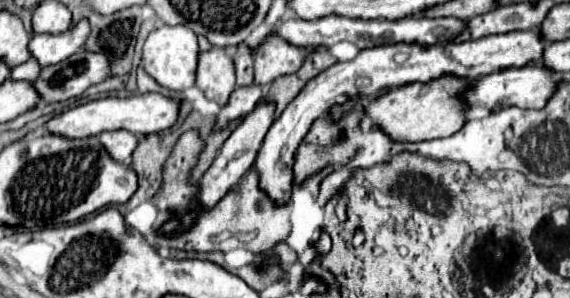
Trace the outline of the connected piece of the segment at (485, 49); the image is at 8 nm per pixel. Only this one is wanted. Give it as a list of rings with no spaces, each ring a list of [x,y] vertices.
[[[511,31],[505,35],[491,35],[479,41],[465,41],[465,43],[439,43],[439,45],[381,45],[373,49],[363,49],[351,61],[335,63],[317,77],[313,77],[303,91],[287,105],[279,119],[273,121],[271,129],[267,131],[263,145],[255,159],[255,169],[259,175],[259,189],[279,207],[291,201],[293,195],[293,165],[295,165],[295,151],[309,133],[315,119],[323,117],[333,105],[345,103],[351,97],[359,95],[373,95],[389,87],[401,87],[415,81],[431,81],[441,75],[457,75],[467,79],[477,79],[483,75],[491,75],[511,67],[523,67],[529,63],[543,61],[545,37],[535,31]]]

